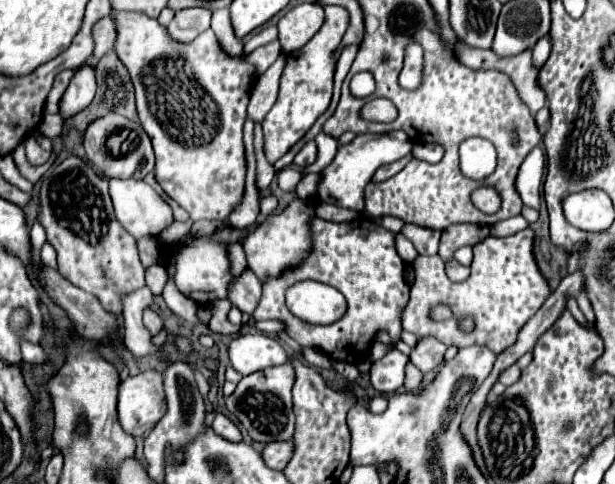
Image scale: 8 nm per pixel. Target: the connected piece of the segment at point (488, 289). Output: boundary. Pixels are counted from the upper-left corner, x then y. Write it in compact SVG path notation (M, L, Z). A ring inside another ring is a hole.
M529 227L507 238L489 236L484 242L478 242L473 247L470 276L464 282L448 280L440 256L418 256L414 260L416 284L402 316L402 328L416 336L436 336L446 346L464 348L472 344L488 346L496 355L504 352L512 342L516 342L520 326L536 314L538 306L542 306L548 296L548 284L534 260L533 242L534 231ZM440 304L452 310L452 320L434 322L430 318L430 312ZM462 316L474 318L476 330L472 334L458 330L456 320Z

